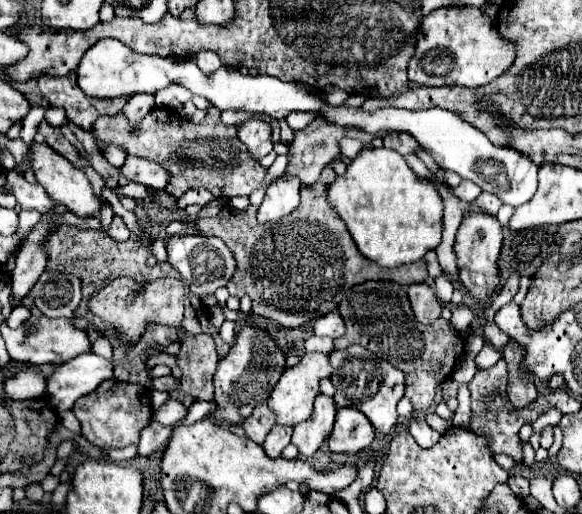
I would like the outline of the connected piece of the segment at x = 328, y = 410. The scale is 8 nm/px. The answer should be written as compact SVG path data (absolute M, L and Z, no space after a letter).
M322 392L316 396L312 416L306 422L298 424L292 434L292 444L298 446L300 456L310 458L322 446L322 442L328 440L328 436L332 432L336 408L338 406L336 406L334 398L330 398Z

